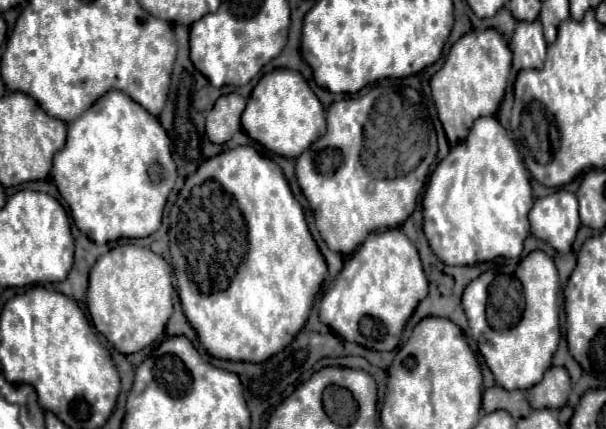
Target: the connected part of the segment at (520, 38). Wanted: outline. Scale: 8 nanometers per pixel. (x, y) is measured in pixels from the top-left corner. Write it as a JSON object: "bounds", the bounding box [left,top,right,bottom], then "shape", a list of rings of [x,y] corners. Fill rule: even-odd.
{"bounds":[510,21,546,69],"shape":[[[520,21],[510,39],[514,69],[540,69],[546,59],[546,39],[540,21]]]}

